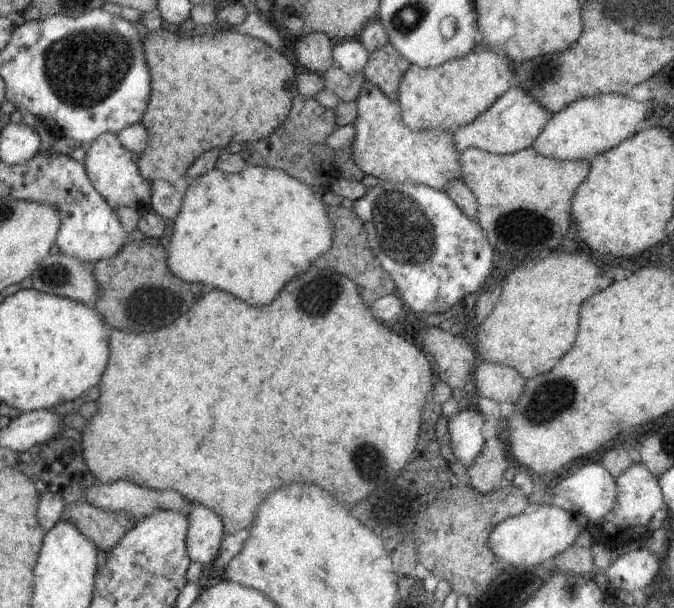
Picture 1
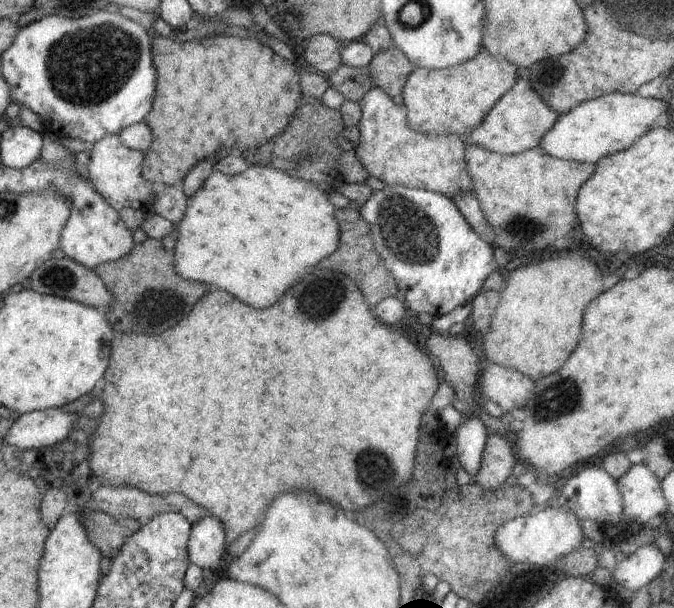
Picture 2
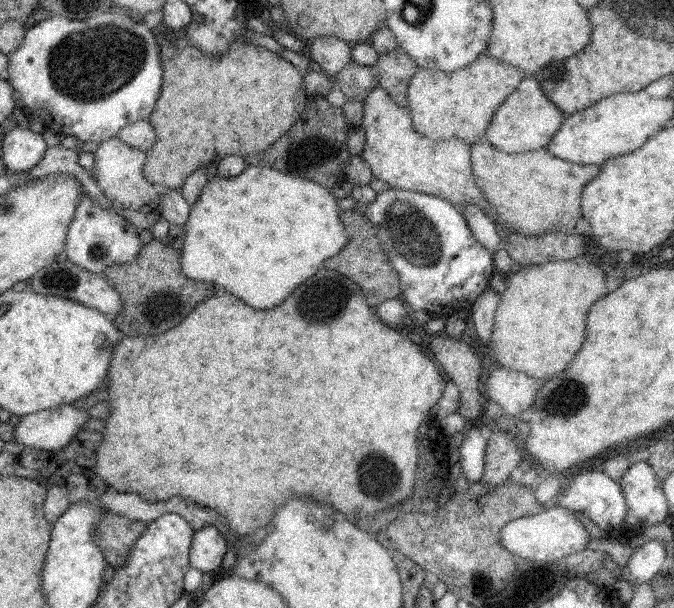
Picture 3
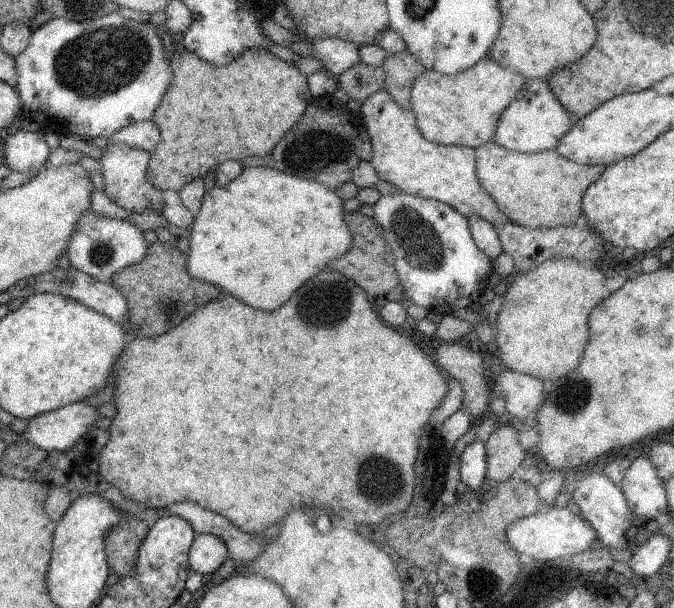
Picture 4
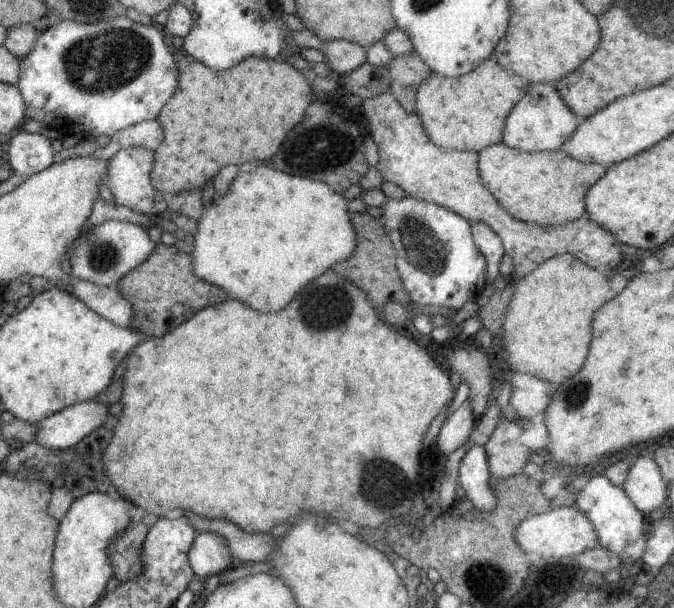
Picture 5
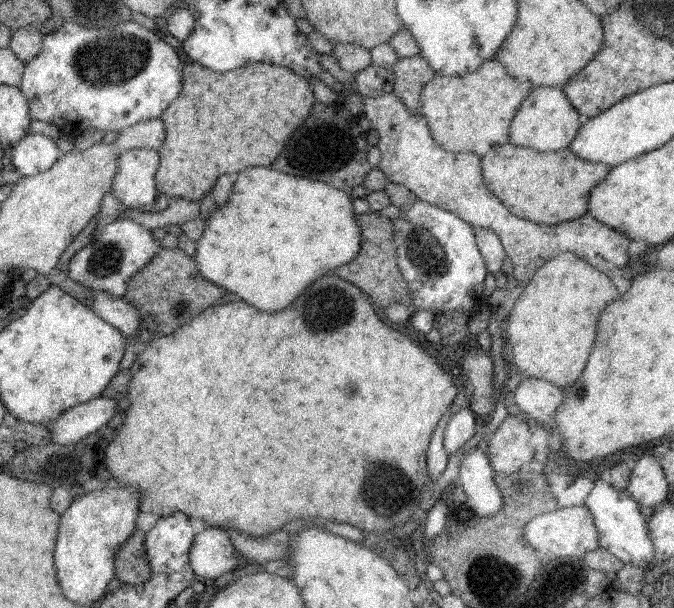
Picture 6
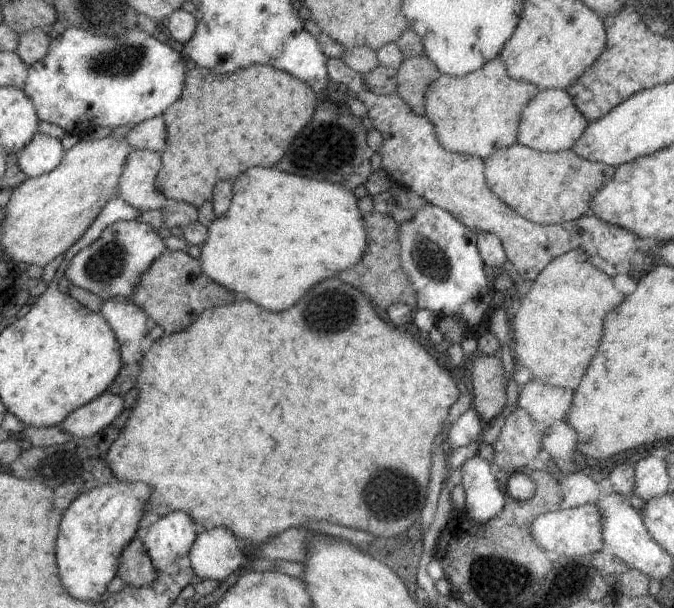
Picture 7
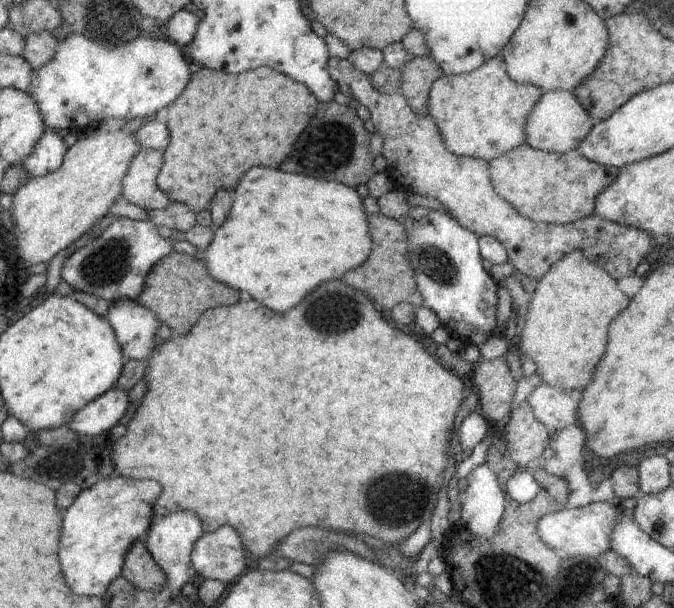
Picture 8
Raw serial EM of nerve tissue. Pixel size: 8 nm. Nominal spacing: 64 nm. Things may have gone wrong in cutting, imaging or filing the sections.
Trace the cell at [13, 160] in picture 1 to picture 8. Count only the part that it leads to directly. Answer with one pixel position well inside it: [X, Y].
[50, 153]

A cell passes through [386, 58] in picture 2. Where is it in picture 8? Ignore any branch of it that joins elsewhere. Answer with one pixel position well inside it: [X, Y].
[420, 73]

